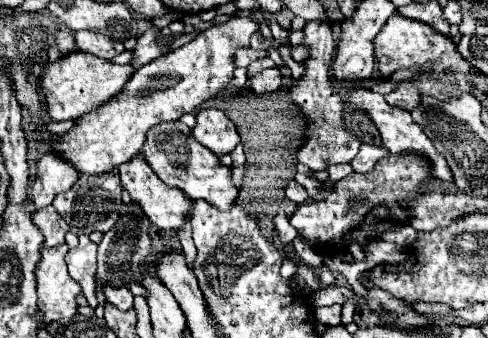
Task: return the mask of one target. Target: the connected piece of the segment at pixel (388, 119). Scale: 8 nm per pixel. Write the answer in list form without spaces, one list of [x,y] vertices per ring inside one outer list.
[[[352,89],[352,91],[342,91],[340,95],[342,95],[342,99],[344,99],[350,107],[360,107],[360,109],[370,117],[370,121],[372,121],[372,123],[376,125],[376,129],[380,131],[380,137],[382,137],[384,147],[388,147],[390,153],[394,153],[394,155],[398,155],[398,153],[408,153],[408,151],[420,153],[420,155],[424,155],[424,157],[430,159],[430,163],[432,163],[432,177],[442,179],[442,181],[452,181],[452,173],[450,173],[450,169],[448,169],[448,165],[446,165],[446,159],[434,149],[434,145],[432,145],[432,141],[426,137],[426,133],[412,121],[410,111],[400,109],[400,107],[390,107],[380,93],[374,93],[374,91],[370,91],[370,89]]]

